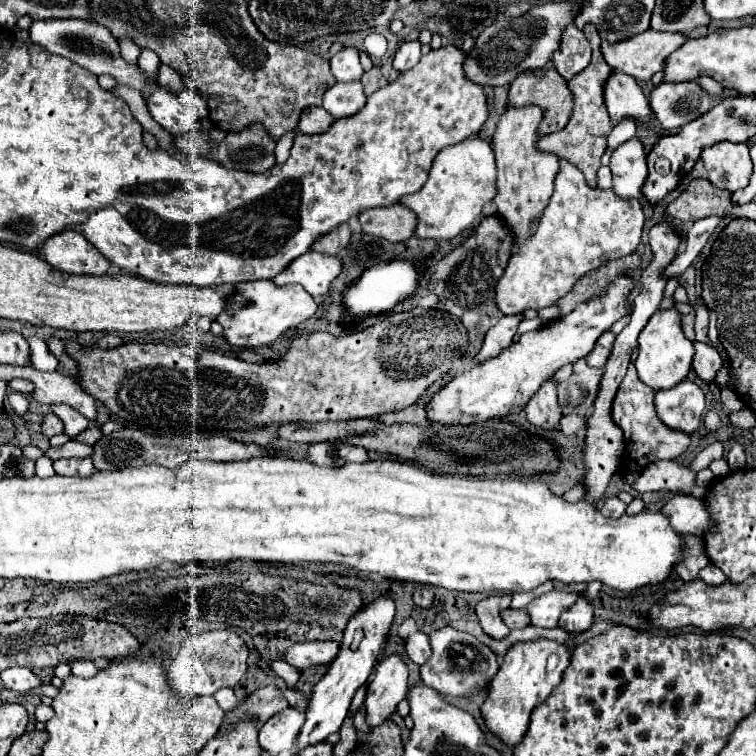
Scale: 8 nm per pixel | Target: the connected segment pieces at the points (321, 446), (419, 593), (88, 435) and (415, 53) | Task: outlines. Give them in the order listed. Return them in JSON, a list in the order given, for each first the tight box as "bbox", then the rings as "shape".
[{"bbox":[308,441,368,467],"shape":[[[322,441],[322,443],[310,445],[308,459],[316,465],[340,467],[350,461],[366,461],[368,453],[364,447],[354,447],[342,441]]]},{"bbox":[412,585,434,607],"shape":[[[422,585],[422,587],[416,587],[416,591],[414,591],[412,597],[414,597],[414,603],[418,607],[430,607],[432,601],[434,601],[434,591],[432,591],[432,587]]]},{"bbox":[76,427,102,445],"shape":[[[88,427],[86,431],[82,431],[82,433],[76,437],[76,441],[86,443],[86,445],[94,445],[94,443],[96,443],[100,437],[102,437],[100,427]]]},{"bbox":[392,41,420,73],"shape":[[[414,41],[414,43],[402,43],[400,49],[394,55],[392,67],[394,67],[394,71],[404,73],[404,71],[412,69],[418,61],[420,61],[420,43],[418,41]]]}]

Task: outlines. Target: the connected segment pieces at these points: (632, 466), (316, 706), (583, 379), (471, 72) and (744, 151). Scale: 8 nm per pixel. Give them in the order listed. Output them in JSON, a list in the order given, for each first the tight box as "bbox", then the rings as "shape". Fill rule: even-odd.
[{"bbox":[612,348,690,473],"shape":[[[638,348],[633,350],[631,362],[628,366],[628,373],[622,379],[618,393],[612,401],[612,421],[622,429],[624,433],[624,459],[622,459],[622,473],[630,471],[630,473],[642,473],[650,463],[656,463],[660,459],[676,459],[680,457],[688,445],[690,445],[690,435],[684,431],[672,431],[670,427],[666,427],[654,409],[654,395],[656,391],[646,387],[644,383],[640,383],[638,379],[634,361],[638,356]]]},{"bbox":[292,597,394,753],"shape":[[[382,597],[378,601],[374,601],[372,605],[360,609],[348,623],[348,627],[344,629],[344,641],[340,645],[340,651],[336,655],[336,659],[330,663],[328,667],[328,673],[314,685],[312,689],[312,695],[310,695],[310,701],[308,701],[308,707],[306,707],[306,721],[296,737],[296,745],[292,747],[292,753],[300,753],[304,747],[308,745],[314,745],[314,743],[320,743],[324,741],[330,733],[336,733],[348,713],[348,707],[350,707],[350,701],[356,693],[358,687],[362,687],[368,679],[368,675],[374,673],[374,661],[376,657],[380,655],[380,649],[384,645],[384,639],[386,639],[386,633],[390,629],[390,623],[394,619],[394,601],[388,599],[388,597]],[[356,629],[362,629],[364,631],[364,639],[360,643],[360,647],[356,651],[350,649],[350,643],[352,643],[352,637],[354,637],[354,631]]]},{"bbox":[558,359,602,415],"shape":[[[580,359],[572,367],[572,375],[558,385],[558,403],[564,411],[568,413],[578,413],[578,415],[590,415],[598,385],[602,379],[602,369],[590,367],[586,359]]]},{"bbox":[464,1,584,87],"shape":[[[570,1],[544,3],[534,5],[520,19],[496,19],[476,37],[474,47],[466,57],[464,61],[466,79],[482,87],[500,87],[512,83],[512,79],[516,79],[524,71],[542,69],[558,49],[566,25],[572,23],[572,19],[580,13],[582,5],[584,3],[570,3]]]},{"bbox":[702,143,752,193],"shape":[[[716,143],[702,151],[712,185],[730,193],[744,189],[752,177],[752,159],[746,143]]]}]

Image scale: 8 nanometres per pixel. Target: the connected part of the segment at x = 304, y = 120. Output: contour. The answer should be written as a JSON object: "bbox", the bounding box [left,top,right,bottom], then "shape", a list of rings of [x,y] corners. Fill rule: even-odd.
{"bbox":[298,107,334,135],"shape":[[[308,107],[300,117],[298,129],[306,135],[320,135],[328,131],[332,123],[334,123],[334,117],[328,115],[328,111],[324,111],[322,107]]]}

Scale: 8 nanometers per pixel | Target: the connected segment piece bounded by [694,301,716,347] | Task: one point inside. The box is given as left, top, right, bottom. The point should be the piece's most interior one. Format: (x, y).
(701, 328)

